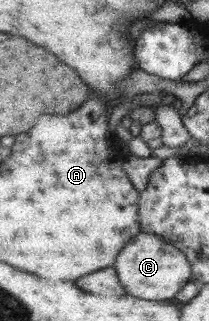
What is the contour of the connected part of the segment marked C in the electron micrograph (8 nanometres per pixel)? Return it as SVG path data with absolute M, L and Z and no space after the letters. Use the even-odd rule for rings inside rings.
M144 231L129 240L123 253L117 256L113 267L116 269L117 277L120 278L121 285L128 290L128 294L145 298L147 301L171 302L192 277L191 263L182 250L177 249L172 242L166 242L164 238Z

